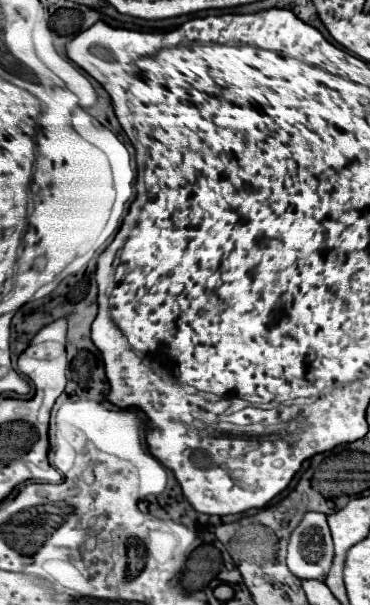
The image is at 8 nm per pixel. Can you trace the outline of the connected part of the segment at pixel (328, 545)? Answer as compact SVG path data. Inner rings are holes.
M309 511L291 531L287 547L287 567L299 579L325 579L333 561L333 541L327 515Z

